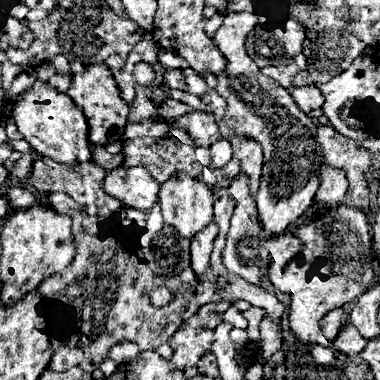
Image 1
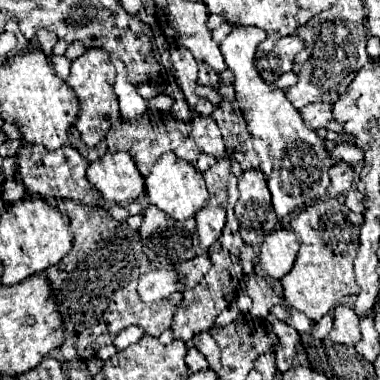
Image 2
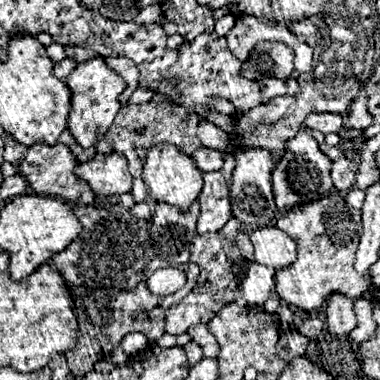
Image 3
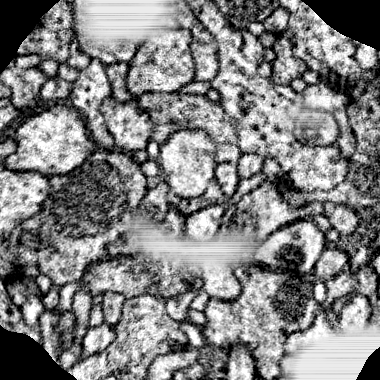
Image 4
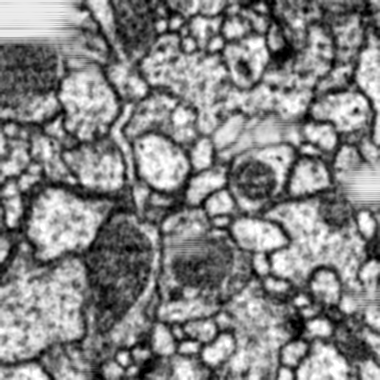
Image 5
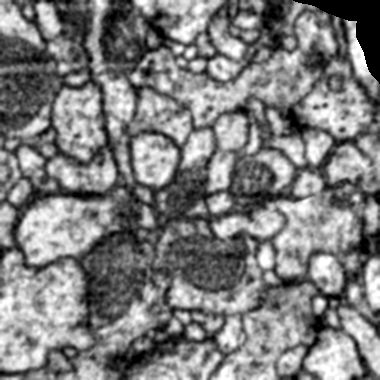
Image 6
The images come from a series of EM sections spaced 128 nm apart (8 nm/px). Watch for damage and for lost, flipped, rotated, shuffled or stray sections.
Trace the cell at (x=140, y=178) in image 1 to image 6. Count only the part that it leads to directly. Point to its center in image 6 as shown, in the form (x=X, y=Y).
(x=98, y=178)

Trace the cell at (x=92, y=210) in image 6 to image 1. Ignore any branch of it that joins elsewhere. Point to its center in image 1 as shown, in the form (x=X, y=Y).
(x=36, y=241)

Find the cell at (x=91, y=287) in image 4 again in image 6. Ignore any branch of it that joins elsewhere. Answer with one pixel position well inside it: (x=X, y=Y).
(x=216, y=269)

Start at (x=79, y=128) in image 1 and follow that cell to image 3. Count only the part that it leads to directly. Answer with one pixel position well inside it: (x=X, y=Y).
(x=22, y=98)

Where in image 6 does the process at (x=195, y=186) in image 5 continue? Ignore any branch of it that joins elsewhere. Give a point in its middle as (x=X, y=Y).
(x=220, y=166)

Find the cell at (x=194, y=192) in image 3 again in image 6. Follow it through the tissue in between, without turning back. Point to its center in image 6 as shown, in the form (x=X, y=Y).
(x=155, y=158)

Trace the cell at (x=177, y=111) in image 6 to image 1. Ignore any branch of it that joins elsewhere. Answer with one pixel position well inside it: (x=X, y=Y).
(x=164, y=158)

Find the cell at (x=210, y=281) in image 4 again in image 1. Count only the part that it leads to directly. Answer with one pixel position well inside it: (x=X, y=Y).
(x=279, y=250)

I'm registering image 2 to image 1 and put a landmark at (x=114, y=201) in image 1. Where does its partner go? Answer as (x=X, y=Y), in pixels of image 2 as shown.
(x=103, y=198)

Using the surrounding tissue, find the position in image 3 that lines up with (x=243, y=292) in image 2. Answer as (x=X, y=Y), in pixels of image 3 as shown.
(x=239, y=289)

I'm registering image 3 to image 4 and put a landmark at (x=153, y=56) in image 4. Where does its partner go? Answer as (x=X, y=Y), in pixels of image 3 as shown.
(x=79, y=106)

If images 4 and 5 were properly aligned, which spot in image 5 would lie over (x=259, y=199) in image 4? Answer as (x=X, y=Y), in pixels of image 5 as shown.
(x=245, y=157)

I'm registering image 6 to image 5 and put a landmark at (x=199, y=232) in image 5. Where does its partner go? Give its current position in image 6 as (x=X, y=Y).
(x=194, y=238)

